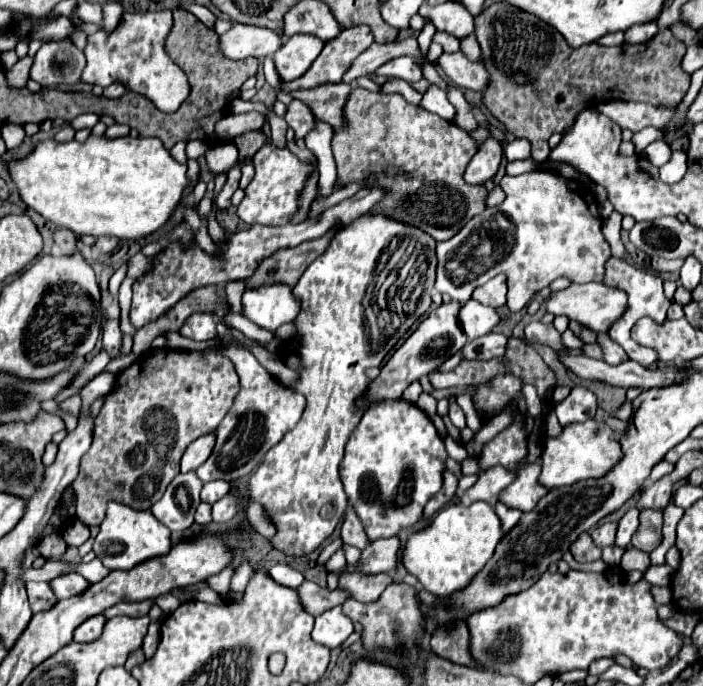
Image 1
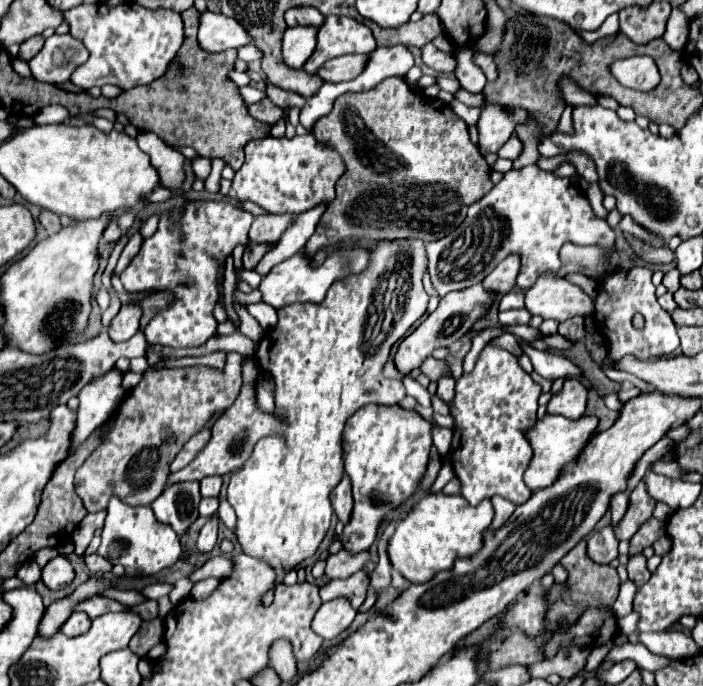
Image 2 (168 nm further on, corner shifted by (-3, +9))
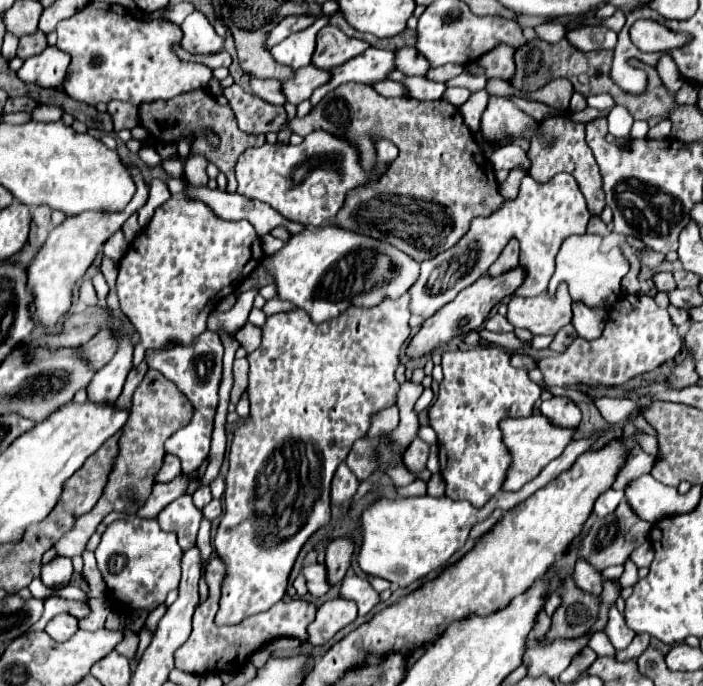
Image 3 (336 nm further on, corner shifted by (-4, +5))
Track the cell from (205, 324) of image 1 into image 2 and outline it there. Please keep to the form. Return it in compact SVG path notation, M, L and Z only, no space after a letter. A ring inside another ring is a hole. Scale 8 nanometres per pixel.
M190 201L184 207L182 227L176 229L168 223L168 213L160 217L158 231L146 239L138 255L120 275L120 281L128 293L142 291L172 291L176 301L170 309L160 311L146 325L148 343L166 347L196 347L206 343L218 327L212 311L218 301L216 285L216 261L232 253L238 243L248 243L248 229L254 217L248 211L234 207L228 201Z

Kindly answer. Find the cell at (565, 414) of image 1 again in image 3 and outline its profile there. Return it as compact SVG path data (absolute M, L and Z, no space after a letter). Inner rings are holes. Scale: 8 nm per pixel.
M551 397L551 399L543 401L539 411L541 411L543 417L549 419L551 425L557 425L557 427L575 429L581 421L579 407L573 401L565 399L565 397Z

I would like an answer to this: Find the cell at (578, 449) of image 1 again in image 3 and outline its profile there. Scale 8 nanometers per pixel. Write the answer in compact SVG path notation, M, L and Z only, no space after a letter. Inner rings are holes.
M539 413L525 417L525 419L505 419L499 423L499 429L503 433L503 443L511 455L511 465L507 469L507 475L505 475L505 481L501 487L503 491L517 491L525 483L535 479L539 475L539 471L549 461L559 457L561 451L565 449L565 445L569 445L569 441L573 439L571 429L557 429L555 425L549 425L549 421L545 421Z

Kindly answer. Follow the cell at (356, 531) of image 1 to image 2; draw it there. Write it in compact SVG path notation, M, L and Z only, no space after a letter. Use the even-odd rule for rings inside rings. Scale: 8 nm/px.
M344 475L342 481L338 483L338 487L332 491L332 507L336 517L348 525L348 521L352 519L352 509L354 509L354 497L352 497L352 489L350 489L350 479Z

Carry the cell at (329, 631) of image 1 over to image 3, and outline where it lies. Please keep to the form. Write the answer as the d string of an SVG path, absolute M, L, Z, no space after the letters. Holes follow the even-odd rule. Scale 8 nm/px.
M333 599L325 601L317 609L315 621L307 627L307 641L311 645L321 645L329 641L337 631L347 627L357 619L357 605L349 599Z

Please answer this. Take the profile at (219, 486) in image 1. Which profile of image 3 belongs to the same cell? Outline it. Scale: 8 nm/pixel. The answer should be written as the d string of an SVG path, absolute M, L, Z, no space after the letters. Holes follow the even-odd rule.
M199 487L199 489L193 493L193 505L195 505L197 509L203 509L211 499L213 499L213 497L211 497L209 487Z

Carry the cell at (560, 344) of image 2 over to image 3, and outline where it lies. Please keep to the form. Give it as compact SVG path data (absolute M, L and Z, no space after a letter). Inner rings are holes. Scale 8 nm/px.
M479 329L479 337L487 343L493 343L493 345L499 345L499 347L505 347L509 351L525 351L529 349L529 343L521 343L513 333L491 333L487 329Z

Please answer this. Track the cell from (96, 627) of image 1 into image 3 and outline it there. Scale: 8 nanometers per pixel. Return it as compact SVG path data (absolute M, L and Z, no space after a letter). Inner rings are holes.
M69 615L53 617L45 627L45 633L55 641L67 641L75 631L77 631L77 619Z

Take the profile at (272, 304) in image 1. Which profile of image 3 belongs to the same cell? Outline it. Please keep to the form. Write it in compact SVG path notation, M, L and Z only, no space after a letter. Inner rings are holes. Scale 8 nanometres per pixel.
M335 223L321 229L303 229L265 263L275 279L277 297L295 303L317 323L341 315L351 305L375 307L383 299L397 299L417 281L419 273L419 263L397 247L345 231Z

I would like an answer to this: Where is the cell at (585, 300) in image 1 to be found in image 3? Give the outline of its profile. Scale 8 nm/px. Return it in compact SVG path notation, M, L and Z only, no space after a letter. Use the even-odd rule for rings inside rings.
M565 285L553 299L547 293L537 297L513 295L507 301L507 321L515 329L529 329L533 335L555 335L571 323L571 297Z

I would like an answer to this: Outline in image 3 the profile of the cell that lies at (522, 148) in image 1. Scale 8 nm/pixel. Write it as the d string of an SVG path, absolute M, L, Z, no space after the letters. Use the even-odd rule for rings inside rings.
M515 143L497 149L489 157L489 161L491 161L491 165L495 169L507 169L507 171L511 171L511 169L523 167L525 171L529 171L529 157L527 157L527 153L521 147L517 147Z

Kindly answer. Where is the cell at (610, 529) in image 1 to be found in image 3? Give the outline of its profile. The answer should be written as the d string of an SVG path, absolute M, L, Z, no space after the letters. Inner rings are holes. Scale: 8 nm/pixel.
M581 559L577 561L577 567L573 571L573 581L575 585L591 595L599 595L601 593L601 573L597 573L595 569L589 569L589 565L585 565Z

